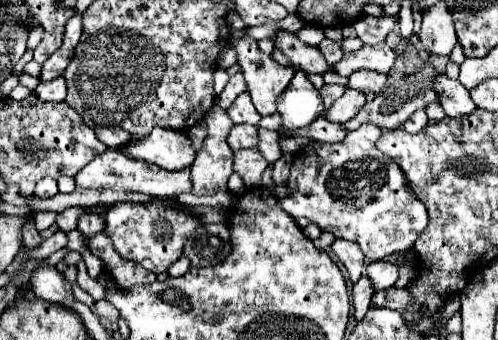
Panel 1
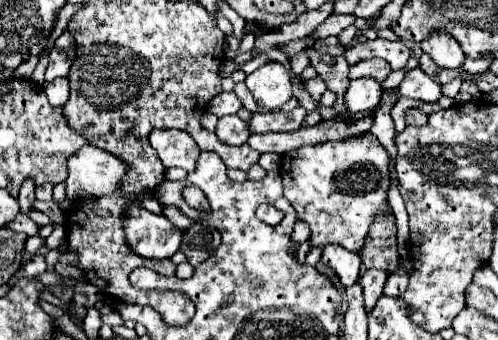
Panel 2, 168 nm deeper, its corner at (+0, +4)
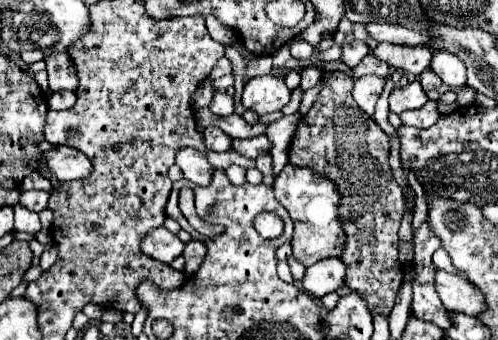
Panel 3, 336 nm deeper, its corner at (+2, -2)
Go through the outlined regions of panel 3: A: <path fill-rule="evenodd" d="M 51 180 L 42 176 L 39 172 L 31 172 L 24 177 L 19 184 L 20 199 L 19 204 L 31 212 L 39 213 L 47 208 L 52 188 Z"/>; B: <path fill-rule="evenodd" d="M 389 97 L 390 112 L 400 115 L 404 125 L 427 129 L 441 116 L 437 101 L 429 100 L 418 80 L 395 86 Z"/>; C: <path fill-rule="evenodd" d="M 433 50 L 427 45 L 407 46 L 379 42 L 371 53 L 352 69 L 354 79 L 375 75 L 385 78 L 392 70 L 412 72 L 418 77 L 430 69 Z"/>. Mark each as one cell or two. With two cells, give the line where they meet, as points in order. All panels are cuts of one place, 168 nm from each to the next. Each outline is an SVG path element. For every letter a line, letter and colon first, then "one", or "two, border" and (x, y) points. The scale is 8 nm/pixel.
A: two, border (21, 191), (35, 189), (48, 192)
B: two, border (429, 100), (416, 109), (405, 110), (398, 114)
C: two, border (372, 52), (382, 60), (392, 69)

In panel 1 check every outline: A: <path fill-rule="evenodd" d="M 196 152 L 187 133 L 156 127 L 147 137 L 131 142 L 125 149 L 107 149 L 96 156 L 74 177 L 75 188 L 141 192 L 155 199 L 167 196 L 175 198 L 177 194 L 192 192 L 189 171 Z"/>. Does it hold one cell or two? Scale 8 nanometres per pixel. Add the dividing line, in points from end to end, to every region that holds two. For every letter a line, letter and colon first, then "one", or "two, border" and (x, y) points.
A: two, border (121, 150), (124, 154), (148, 161), (160, 168), (179, 170), (187, 166), (189, 167)

